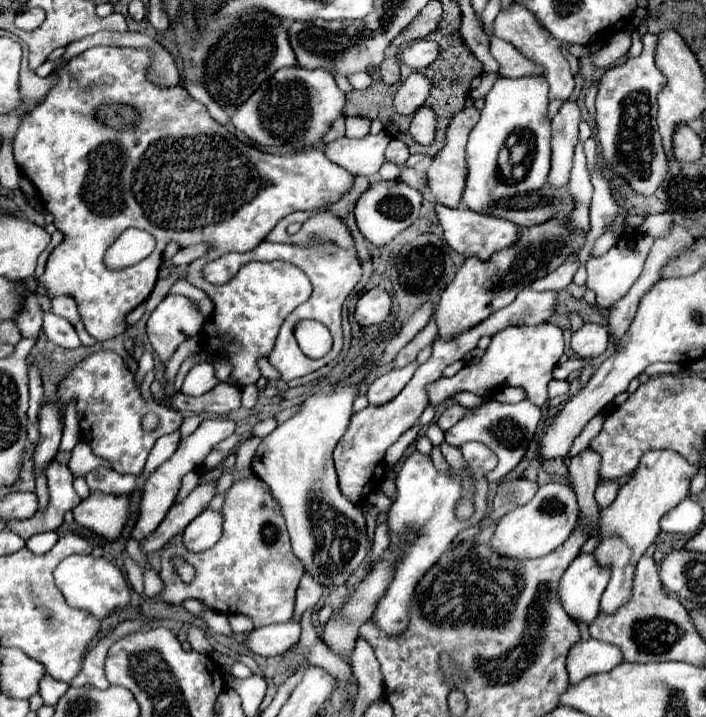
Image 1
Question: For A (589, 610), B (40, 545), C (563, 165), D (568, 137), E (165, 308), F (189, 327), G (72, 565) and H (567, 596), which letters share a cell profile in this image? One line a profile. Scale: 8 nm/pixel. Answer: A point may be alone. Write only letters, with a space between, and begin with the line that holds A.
A H
B
C D
E F
G

